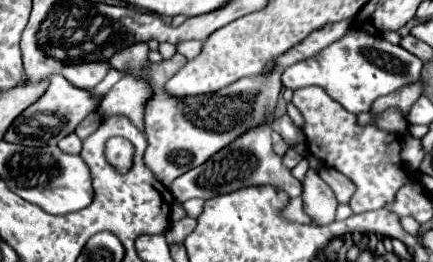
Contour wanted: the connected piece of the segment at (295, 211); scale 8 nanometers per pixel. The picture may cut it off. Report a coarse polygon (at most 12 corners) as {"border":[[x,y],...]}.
{"border":[[292,198],[284,216],[292,222],[310,224],[312,218],[302,208],[302,198]]}

